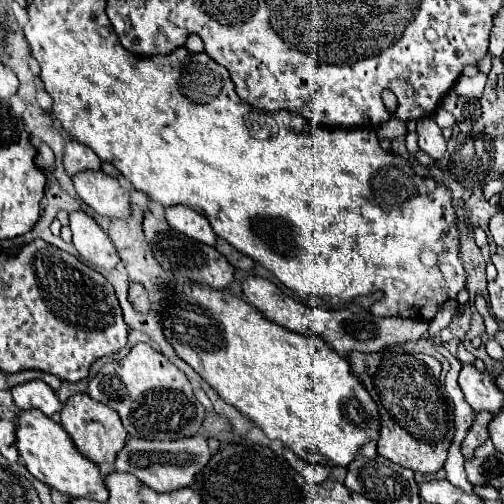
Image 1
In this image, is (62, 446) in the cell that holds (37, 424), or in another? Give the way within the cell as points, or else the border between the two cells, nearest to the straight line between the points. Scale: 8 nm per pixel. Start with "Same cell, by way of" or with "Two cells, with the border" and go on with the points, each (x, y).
Same cell, by way of (46, 439)

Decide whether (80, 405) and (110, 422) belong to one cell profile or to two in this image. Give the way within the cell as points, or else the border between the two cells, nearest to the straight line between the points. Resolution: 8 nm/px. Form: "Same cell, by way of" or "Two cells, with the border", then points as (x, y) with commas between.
Same cell, by way of (100, 415)

